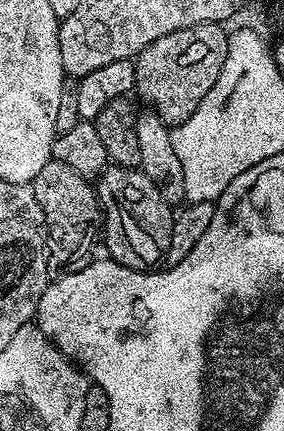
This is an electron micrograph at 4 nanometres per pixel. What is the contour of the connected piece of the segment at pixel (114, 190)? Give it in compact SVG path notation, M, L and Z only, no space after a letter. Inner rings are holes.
M108 166L97 177L97 195L105 213L106 255L126 268L151 270L162 265L171 245L175 216L172 205L161 198L161 190L139 168Z

